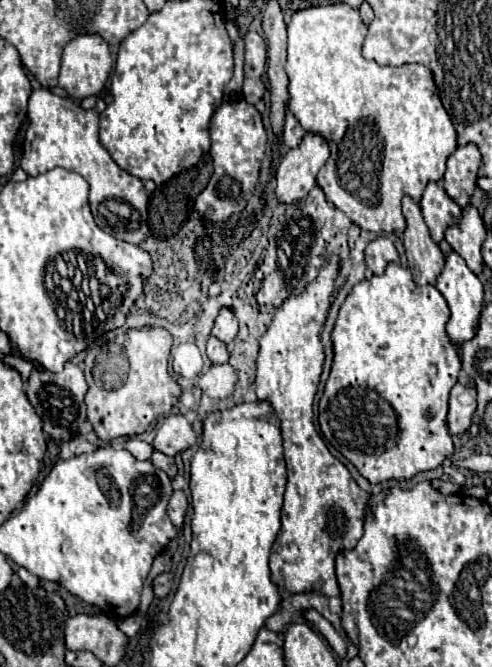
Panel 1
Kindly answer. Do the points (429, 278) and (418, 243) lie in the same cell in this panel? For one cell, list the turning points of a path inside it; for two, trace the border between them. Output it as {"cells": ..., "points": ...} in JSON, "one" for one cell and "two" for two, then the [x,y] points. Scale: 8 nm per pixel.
{"cells":"one","points":[[418,260]]}

